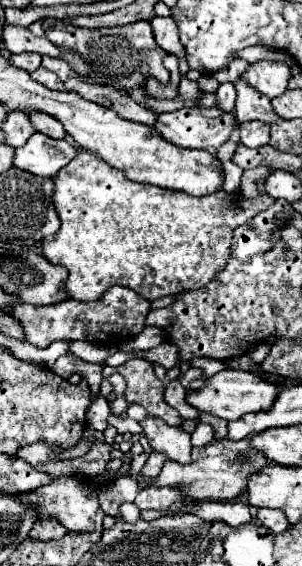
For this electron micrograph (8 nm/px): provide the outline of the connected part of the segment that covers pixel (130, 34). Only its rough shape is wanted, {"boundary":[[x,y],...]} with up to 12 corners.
{"boundary":[[44,19],[46,37],[76,51],[88,83],[142,91],[166,85],[164,49],[148,21],[84,29]]}

